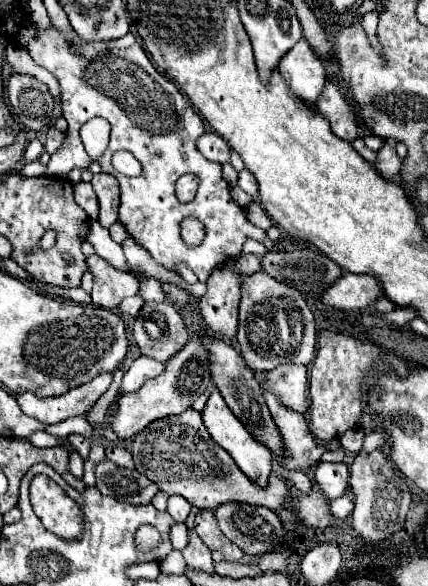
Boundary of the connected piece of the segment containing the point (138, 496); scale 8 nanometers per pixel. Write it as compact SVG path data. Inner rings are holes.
M107 457L95 465L97 489L103 495L113 495L119 501L129 501L131 505L145 505L151 501L155 493L159 493L157 485L137 473L135 469L123 469L109 461Z

